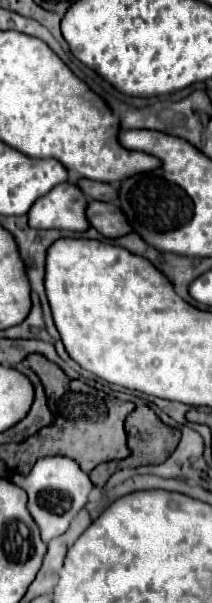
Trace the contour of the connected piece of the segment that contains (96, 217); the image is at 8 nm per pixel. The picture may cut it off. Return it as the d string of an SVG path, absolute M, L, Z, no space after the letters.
M93 200L87 206L87 218L93 228L97 228L107 238L121 238L131 232L127 218L123 216L119 206Z

